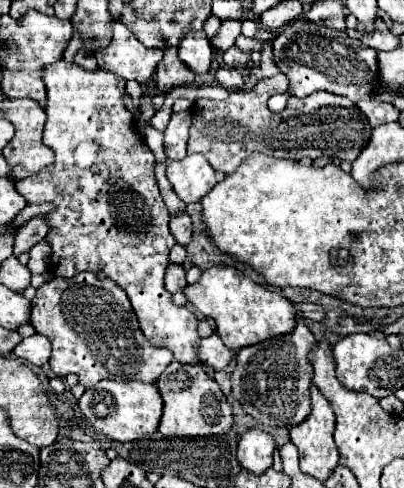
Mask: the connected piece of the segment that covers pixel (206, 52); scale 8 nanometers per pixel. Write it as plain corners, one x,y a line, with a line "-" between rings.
204,31
186,33
180,41
178,55
196,75
206,73
210,69
210,61
212,61
212,47
210,47
206,33

